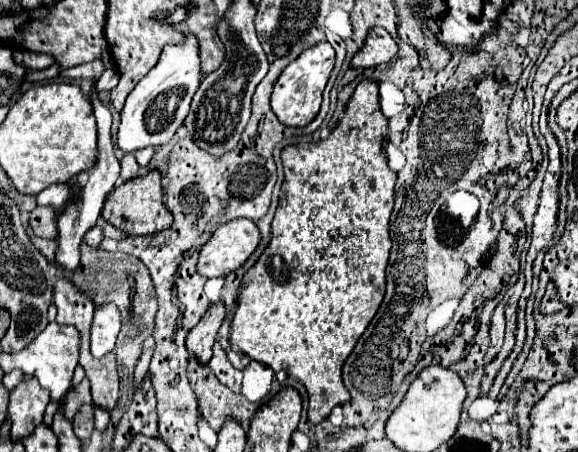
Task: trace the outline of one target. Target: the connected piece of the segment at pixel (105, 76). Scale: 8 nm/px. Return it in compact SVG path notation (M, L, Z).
M106 69L102 75L100 75L100 79L96 81L96 85L98 85L98 91L104 91L104 89L114 89L116 85L118 85L118 81L120 81L120 77L118 77L118 73L114 71L114 69Z

